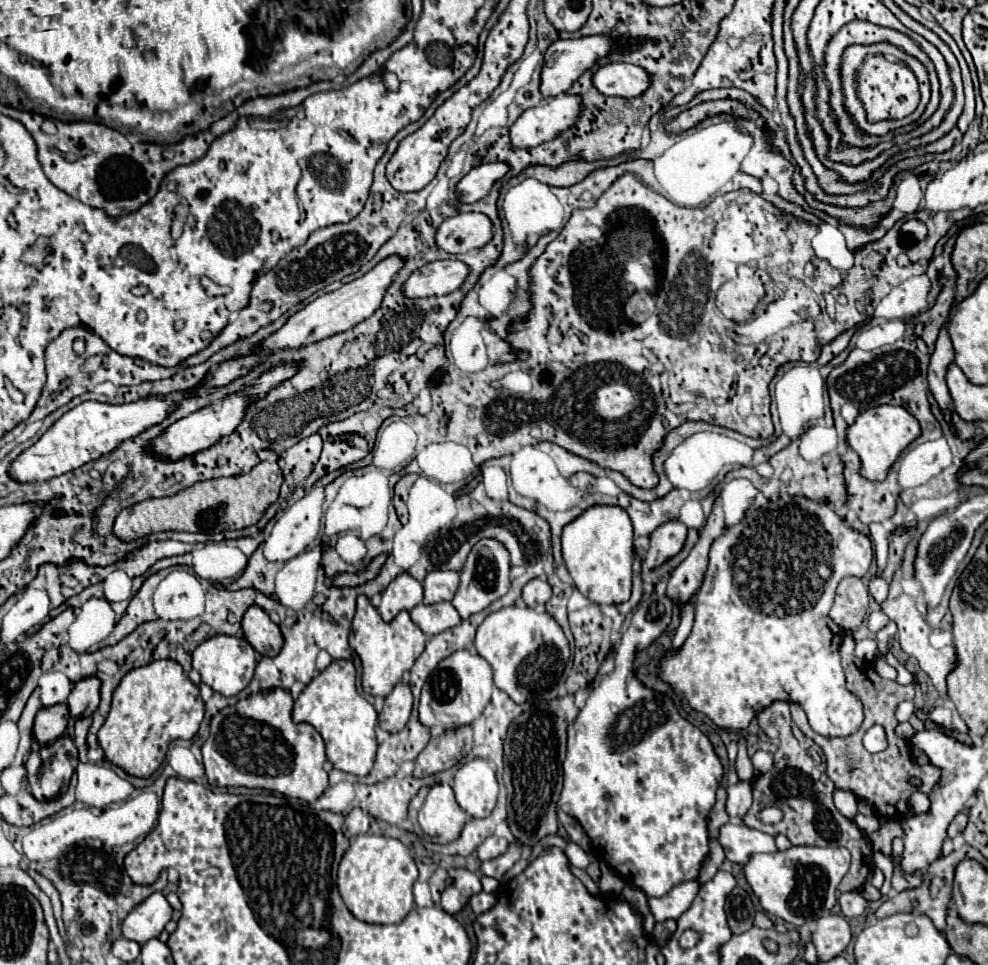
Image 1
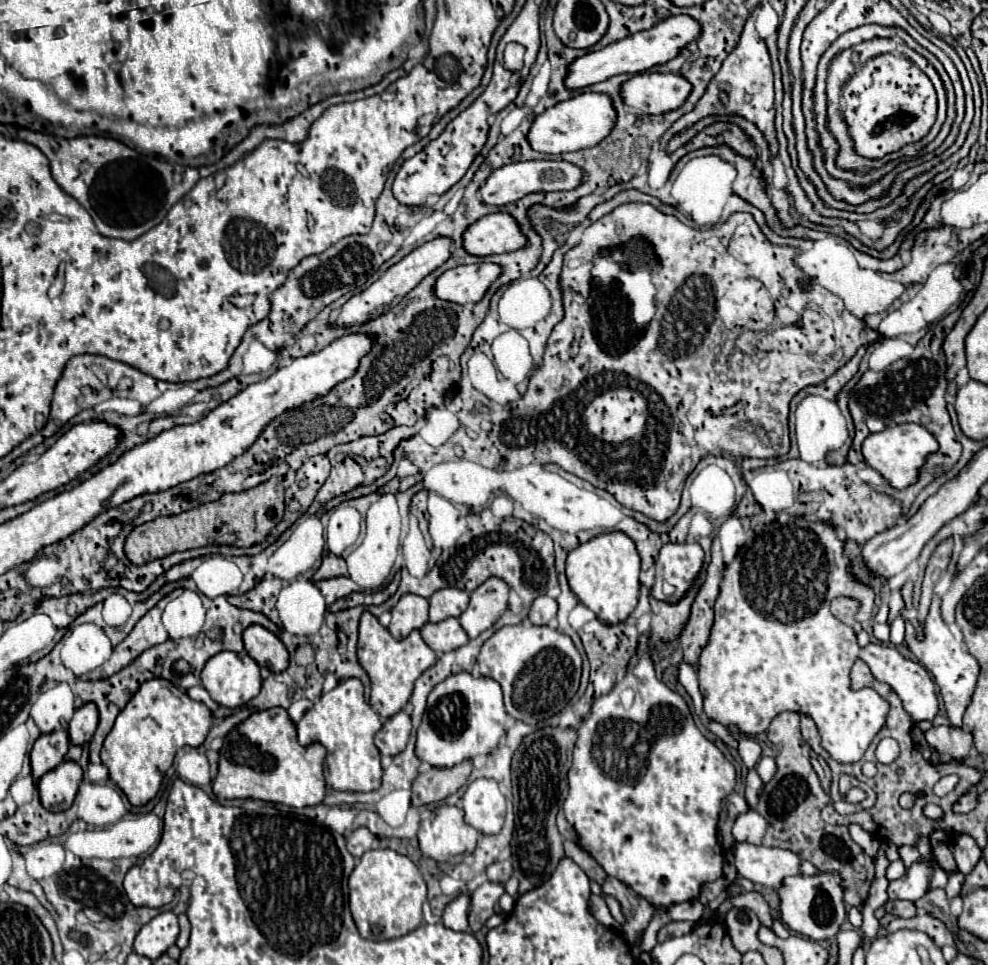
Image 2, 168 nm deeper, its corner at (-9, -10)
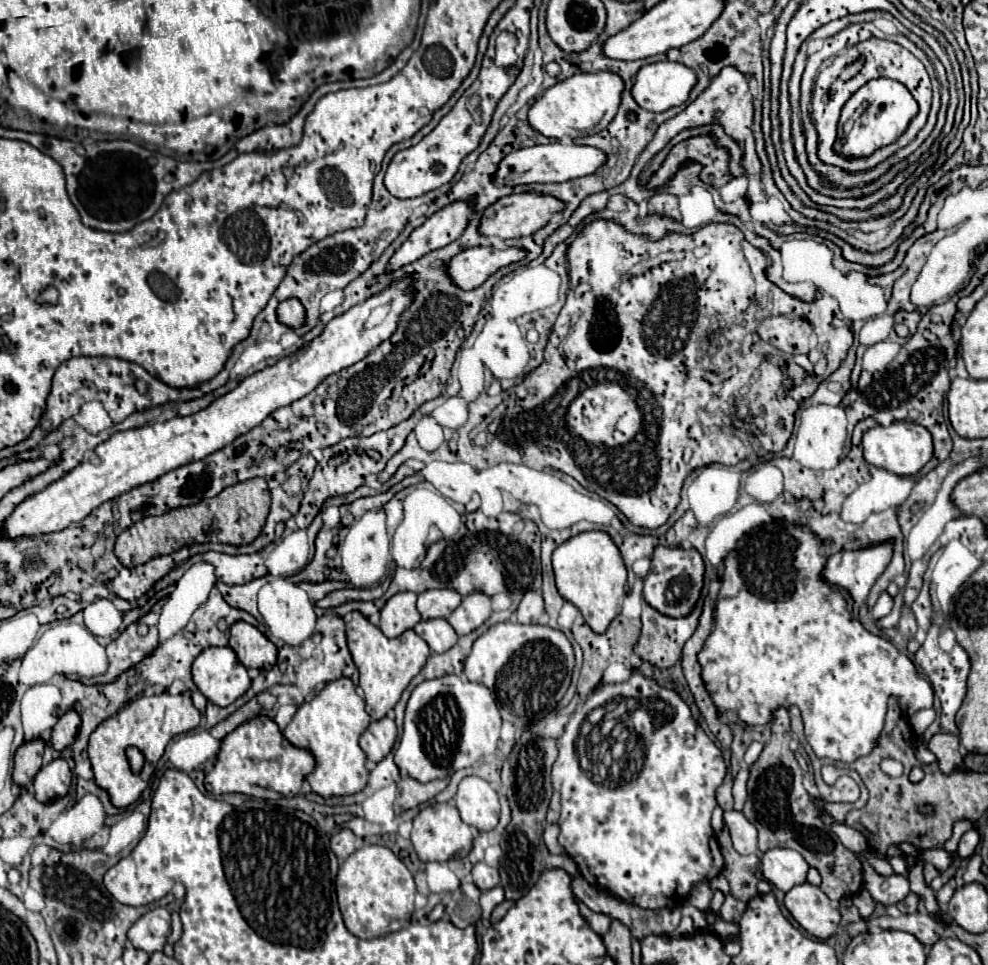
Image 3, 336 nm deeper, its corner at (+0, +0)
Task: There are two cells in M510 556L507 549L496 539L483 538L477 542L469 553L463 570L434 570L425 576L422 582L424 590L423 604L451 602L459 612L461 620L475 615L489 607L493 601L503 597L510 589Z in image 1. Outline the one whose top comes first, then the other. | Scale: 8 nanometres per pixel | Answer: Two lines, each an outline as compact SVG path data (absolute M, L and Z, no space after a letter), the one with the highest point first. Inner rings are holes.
M483 538L469 553L463 570L460 571L460 584L451 604L459 612L461 620L475 615L489 607L493 601L503 597L510 589L510 556L507 549L496 539Z
M434 570L425 576L422 582L424 590L423 604L451 602L460 584L460 572L455 570Z

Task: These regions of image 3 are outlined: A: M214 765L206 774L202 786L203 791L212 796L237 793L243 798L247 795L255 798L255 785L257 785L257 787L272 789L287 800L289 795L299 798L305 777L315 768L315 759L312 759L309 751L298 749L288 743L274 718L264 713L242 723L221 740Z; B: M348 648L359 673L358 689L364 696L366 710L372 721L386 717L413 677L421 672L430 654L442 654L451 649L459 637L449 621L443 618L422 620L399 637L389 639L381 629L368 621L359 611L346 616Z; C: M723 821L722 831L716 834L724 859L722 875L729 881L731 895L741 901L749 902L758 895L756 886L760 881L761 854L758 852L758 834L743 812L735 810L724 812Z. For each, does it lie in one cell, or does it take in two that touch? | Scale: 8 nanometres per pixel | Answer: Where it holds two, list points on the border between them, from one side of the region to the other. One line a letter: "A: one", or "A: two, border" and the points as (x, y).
A: one
B: two, border (411, 630), (426, 644), (431, 652)
C: two, border (723, 825), (727, 827), (732, 846), (738, 852), (744, 855), (758, 853)

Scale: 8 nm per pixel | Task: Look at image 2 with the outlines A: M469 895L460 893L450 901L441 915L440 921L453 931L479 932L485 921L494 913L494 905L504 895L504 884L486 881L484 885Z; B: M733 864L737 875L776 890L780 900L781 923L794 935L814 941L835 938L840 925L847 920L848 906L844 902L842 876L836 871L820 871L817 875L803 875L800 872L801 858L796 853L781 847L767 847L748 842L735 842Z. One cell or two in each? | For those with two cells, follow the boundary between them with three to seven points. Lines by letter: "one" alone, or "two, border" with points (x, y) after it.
A: two, border (471, 895), (468, 911), (469, 931)
B: two, border (800, 874), (796, 873), (786, 876), (776, 889)

